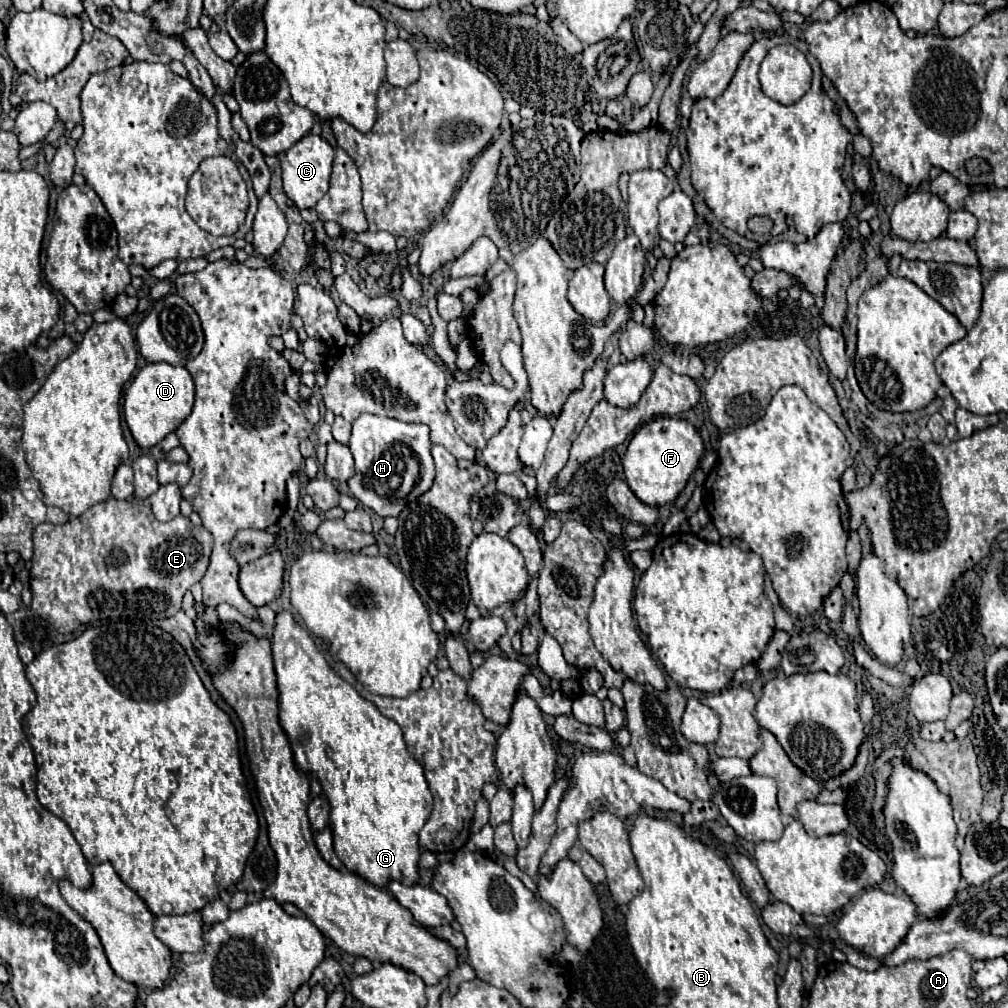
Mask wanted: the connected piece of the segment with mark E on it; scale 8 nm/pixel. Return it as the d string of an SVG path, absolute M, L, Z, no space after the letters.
M114 497L92 505L80 517L70 517L64 525L40 523L32 533L32 541L32 611L52 623L60 633L74 633L80 625L102 619L166 619L176 615L184 593L202 579L212 553L212 535L208 535L202 525L194 527L190 519L182 515L160 523L148 503L138 499L118 501Z

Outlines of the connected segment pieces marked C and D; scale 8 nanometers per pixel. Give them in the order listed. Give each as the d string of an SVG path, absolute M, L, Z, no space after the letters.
M312 133L302 137L296 145L292 145L284 153L284 161L286 161L282 163L284 193L296 203L298 209L310 209L326 195L330 173L332 173L332 159L334 159L334 149L330 147L330 143L324 141L320 135L312 135Z
M148 363L138 371L124 393L124 419L140 447L154 447L172 433L192 411L194 383L186 367L170 363Z

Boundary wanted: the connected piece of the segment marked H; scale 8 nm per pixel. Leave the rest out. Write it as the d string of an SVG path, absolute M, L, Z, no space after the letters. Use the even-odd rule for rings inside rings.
M360 415L352 423L348 447L354 455L354 475L346 481L350 493L380 517L398 517L400 511L434 481L434 461L430 455L430 431L422 423L400 423L398 419ZM408 473L408 481L404 479Z

